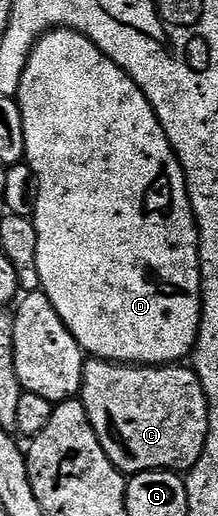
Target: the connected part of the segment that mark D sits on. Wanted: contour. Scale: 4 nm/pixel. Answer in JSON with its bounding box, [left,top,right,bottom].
[16,29,202,367]

